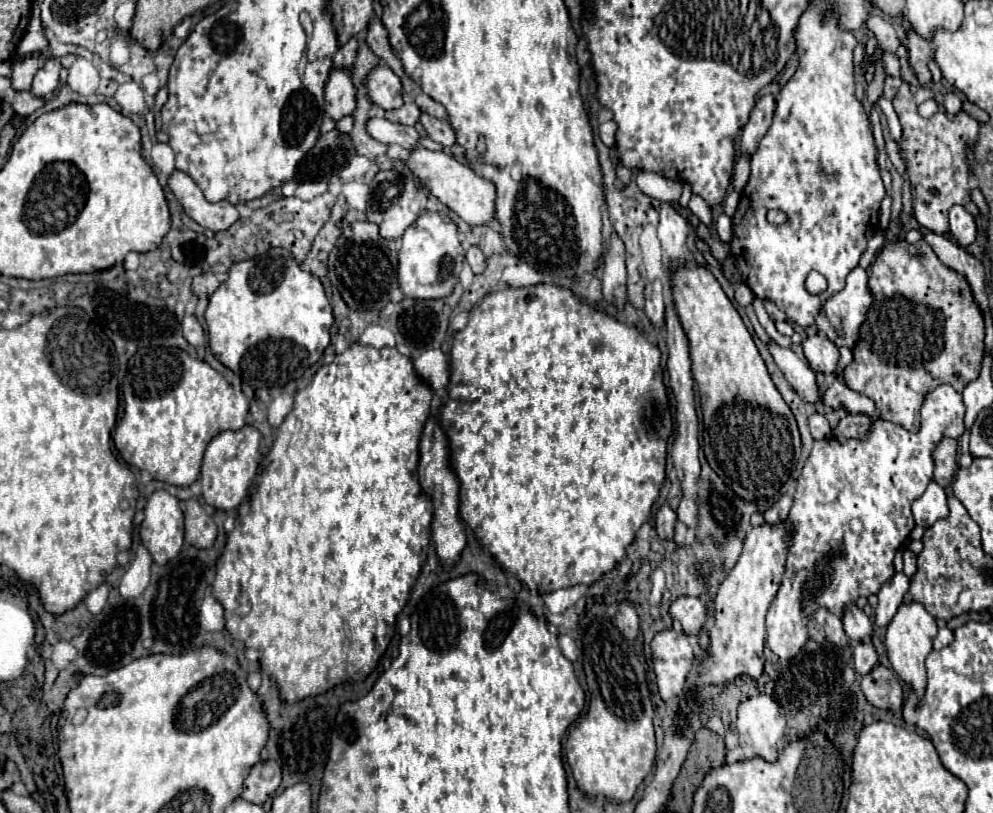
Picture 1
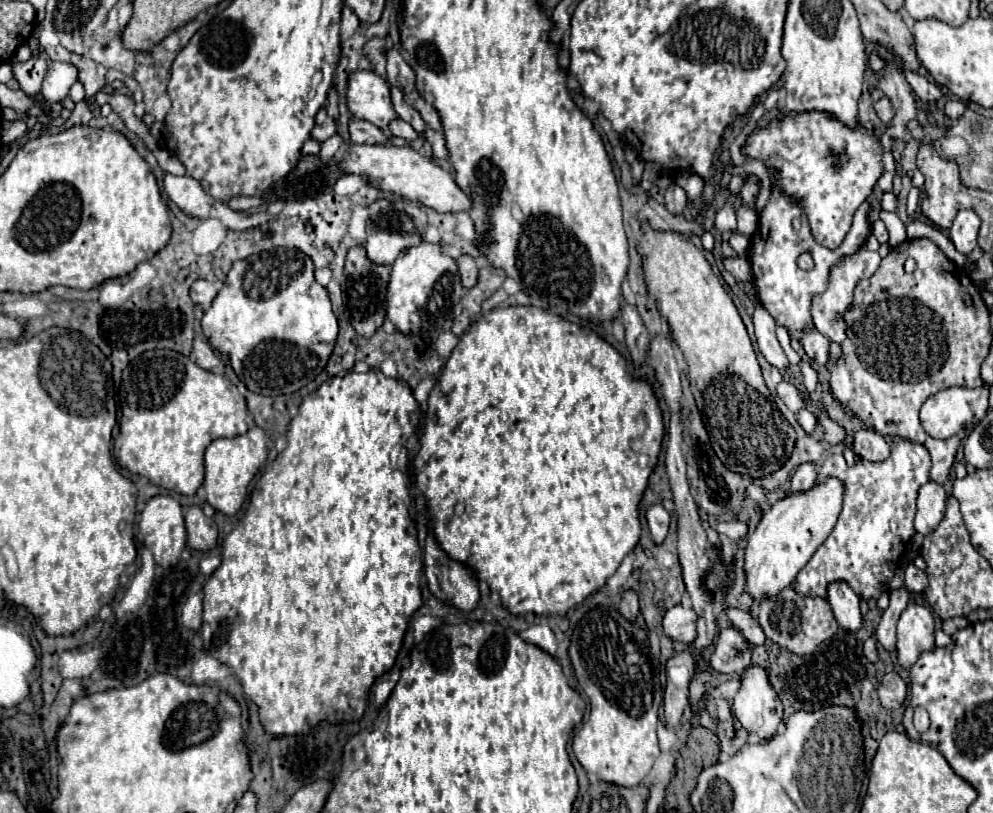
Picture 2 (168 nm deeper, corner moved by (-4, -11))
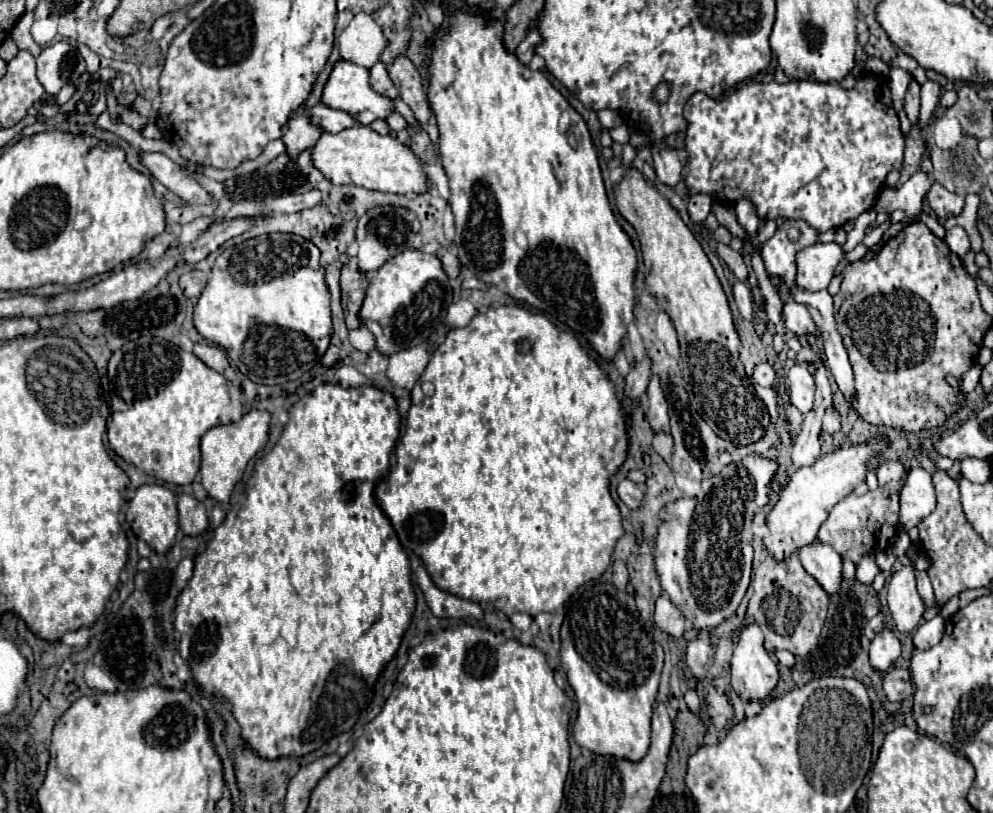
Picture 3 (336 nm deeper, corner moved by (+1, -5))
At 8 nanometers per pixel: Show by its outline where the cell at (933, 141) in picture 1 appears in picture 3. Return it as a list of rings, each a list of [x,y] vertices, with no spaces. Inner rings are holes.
[[[934,182],[932,188],[928,190],[926,194],[926,200],[930,204],[930,208],[934,210],[934,214],[938,218],[948,218],[948,216],[958,216],[962,212],[962,206],[964,206],[964,198],[954,194],[954,192],[948,192],[942,184]]]

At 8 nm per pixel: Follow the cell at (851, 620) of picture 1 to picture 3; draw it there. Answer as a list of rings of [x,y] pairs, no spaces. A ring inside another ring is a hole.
[[[814,542],[798,550],[804,570],[816,578],[816,582],[826,590],[826,594],[836,594],[842,582],[842,558],[830,546]]]

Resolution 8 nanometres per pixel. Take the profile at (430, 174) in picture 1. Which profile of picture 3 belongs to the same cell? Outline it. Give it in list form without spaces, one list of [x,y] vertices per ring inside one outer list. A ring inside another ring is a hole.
[[[354,126],[338,134],[324,132],[312,148],[314,166],[334,184],[356,184],[368,190],[392,194],[424,194],[428,192],[428,178],[420,158],[410,146],[392,136],[380,136],[370,126]]]

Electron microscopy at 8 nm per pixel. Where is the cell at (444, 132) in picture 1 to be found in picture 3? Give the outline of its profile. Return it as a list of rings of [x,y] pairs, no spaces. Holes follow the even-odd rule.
[[[378,62],[378,64],[374,64],[374,66],[370,68],[370,78],[372,78],[372,88],[374,88],[378,94],[388,96],[388,98],[392,98],[392,100],[400,98],[400,92],[398,92],[396,86],[392,84],[392,80],[390,80],[390,76],[388,76],[388,72],[386,72],[386,66],[384,66],[382,62]]]

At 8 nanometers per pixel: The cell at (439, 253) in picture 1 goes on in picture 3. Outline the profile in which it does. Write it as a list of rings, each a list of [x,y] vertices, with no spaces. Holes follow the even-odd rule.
[[[408,248],[370,274],[370,290],[366,292],[360,318],[374,332],[376,348],[382,354],[394,354],[434,336],[444,324],[450,304],[452,286],[438,256]]]

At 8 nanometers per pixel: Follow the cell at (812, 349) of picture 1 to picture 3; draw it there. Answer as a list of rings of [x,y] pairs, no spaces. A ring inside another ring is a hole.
[[[788,302],[782,308],[782,316],[786,326],[798,336],[798,338],[808,338],[816,332],[816,324],[810,316],[810,312],[806,310],[806,306],[798,304],[798,302]]]

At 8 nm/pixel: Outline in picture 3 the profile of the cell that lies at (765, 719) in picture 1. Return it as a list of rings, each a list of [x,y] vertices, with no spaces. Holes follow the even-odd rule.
[[[750,624],[748,628],[742,630],[738,644],[734,646],[734,656],[732,656],[732,666],[730,666],[730,682],[738,698],[744,702],[764,702],[770,698],[772,690],[778,684],[778,668],[776,662],[770,658],[770,654],[764,650],[764,636],[758,624]]]

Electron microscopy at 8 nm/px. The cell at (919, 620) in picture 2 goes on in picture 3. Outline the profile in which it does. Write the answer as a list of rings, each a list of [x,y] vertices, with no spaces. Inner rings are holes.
[[[912,566],[900,568],[888,584],[888,606],[896,622],[896,628],[906,634],[912,632],[924,614],[924,600],[916,592],[916,580]]]

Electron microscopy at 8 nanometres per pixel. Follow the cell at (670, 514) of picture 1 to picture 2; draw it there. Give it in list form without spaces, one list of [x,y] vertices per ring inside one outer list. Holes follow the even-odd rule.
[[[651,504],[645,512],[645,518],[647,518],[647,526],[651,530],[651,536],[657,544],[661,544],[667,536],[667,530],[669,530],[669,512],[661,506],[661,504]]]

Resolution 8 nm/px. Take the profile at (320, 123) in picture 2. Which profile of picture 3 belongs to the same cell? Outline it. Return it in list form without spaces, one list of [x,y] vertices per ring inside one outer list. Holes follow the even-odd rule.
[[[302,110],[298,112],[282,130],[282,140],[288,148],[290,158],[296,158],[302,150],[312,148],[322,134],[322,128],[310,122],[310,116]]]

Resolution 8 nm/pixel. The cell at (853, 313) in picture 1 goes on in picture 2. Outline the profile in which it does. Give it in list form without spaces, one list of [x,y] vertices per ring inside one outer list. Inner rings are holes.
[[[859,248],[859,252],[855,252],[855,256],[843,256],[843,260],[839,260],[839,264],[835,264],[835,268],[831,268],[831,276],[827,280],[827,290],[821,292],[819,296],[815,296],[815,300],[811,302],[811,316],[813,316],[813,324],[815,328],[825,334],[829,340],[841,344],[845,338],[845,320],[843,320],[843,312],[851,306],[853,300],[853,290],[857,286],[859,280],[873,276],[873,272],[879,268],[881,256],[877,252],[869,252]]]

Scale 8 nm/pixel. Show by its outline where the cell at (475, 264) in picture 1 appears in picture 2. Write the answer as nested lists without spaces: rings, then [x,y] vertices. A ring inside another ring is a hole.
[[[459,256],[455,262],[457,262],[457,268],[459,268],[461,284],[465,288],[473,288],[477,284],[477,276],[479,276],[479,270],[477,270],[473,258],[471,256]]]

